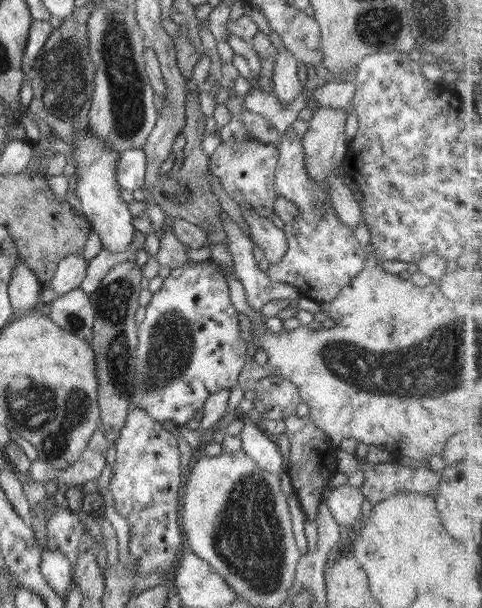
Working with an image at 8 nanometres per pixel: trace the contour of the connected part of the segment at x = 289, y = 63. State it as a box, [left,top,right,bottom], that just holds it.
[272,51,304,105]

